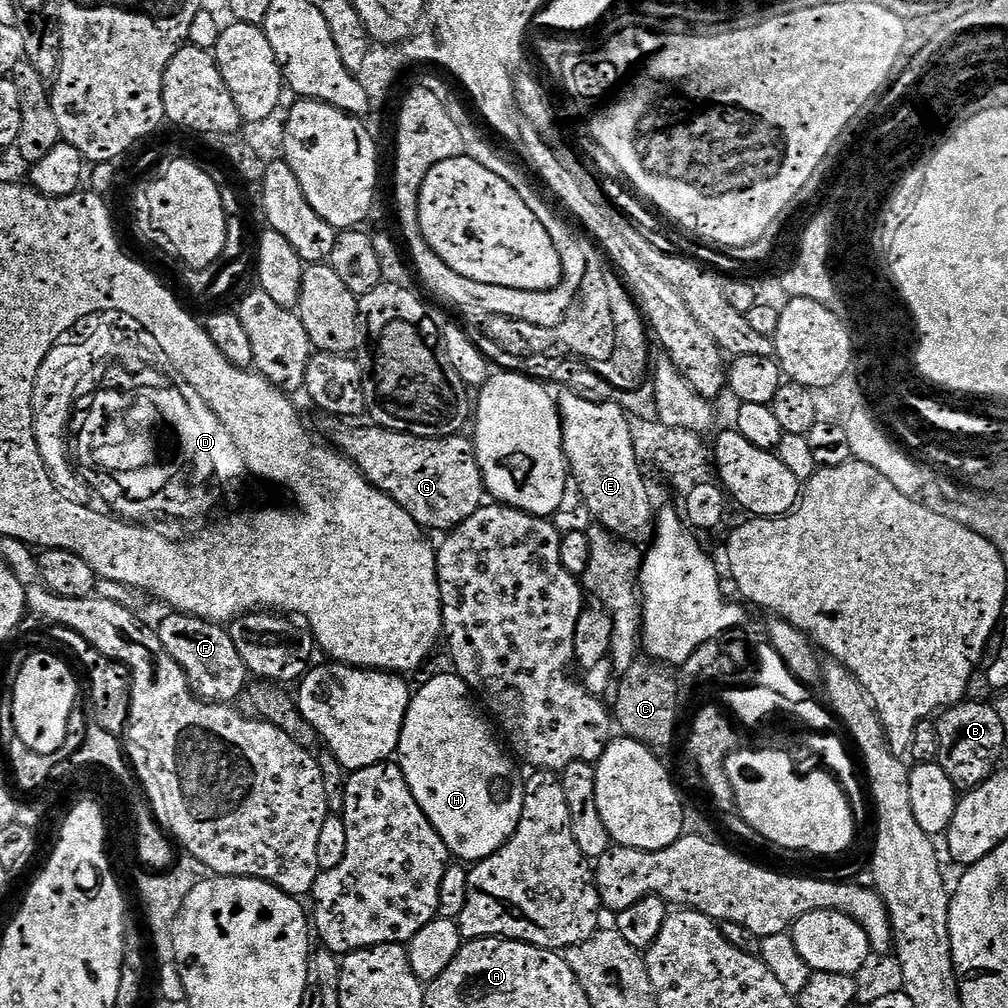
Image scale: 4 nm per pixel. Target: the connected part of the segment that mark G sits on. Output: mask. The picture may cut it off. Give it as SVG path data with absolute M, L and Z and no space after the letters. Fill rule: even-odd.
M343 423L333 424L331 443L372 485L394 498L421 528L451 530L485 503L484 475L478 466L476 445L469 437L467 440L467 435L422 438L379 426L343 428Z

